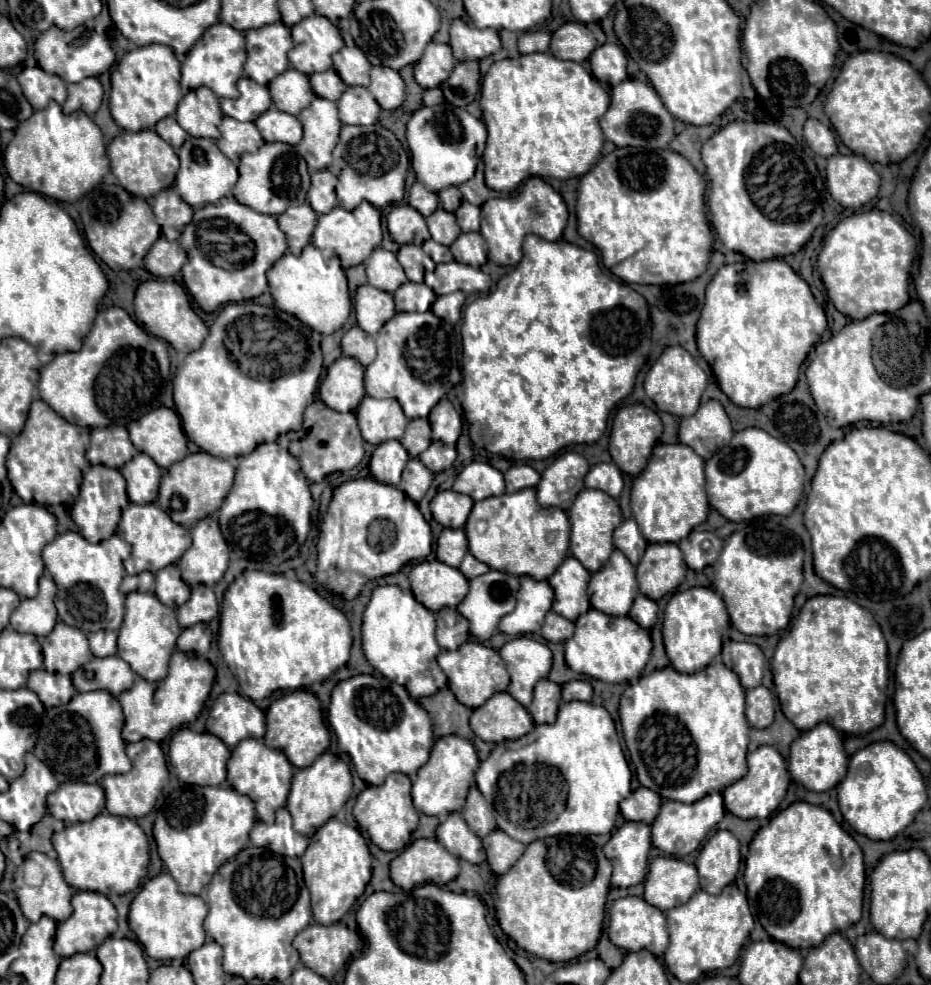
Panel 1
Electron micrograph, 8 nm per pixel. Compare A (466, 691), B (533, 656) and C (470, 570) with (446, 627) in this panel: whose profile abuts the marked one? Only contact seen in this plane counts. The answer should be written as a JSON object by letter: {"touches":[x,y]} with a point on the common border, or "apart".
{"A":{"touches":[457,647]},"B":"apart","C":"apart"}

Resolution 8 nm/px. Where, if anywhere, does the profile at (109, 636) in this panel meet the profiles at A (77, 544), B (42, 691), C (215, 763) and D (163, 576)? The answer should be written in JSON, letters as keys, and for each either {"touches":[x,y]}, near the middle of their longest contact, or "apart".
{"A":{"touches":[103,629]},"B":"apart","C":"apart","D":"apart"}

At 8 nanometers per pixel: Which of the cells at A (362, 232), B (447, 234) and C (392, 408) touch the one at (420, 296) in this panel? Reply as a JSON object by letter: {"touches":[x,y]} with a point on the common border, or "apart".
{"A":"apart","B":"apart","C":"apart"}

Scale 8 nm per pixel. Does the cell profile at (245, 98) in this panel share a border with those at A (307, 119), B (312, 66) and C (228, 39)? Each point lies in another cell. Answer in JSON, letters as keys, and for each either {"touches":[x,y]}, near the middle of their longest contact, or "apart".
{"A":"apart","B":"apart","C":{"touches":[237,81]}}

